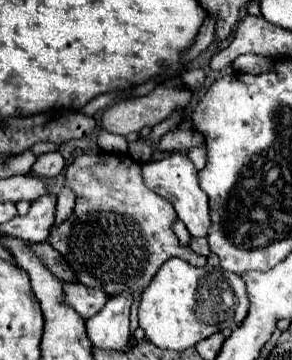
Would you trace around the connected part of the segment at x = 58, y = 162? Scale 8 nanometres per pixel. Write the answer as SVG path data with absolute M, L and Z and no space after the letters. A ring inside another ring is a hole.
M44 153L36 159L32 171L40 177L56 177L64 169L66 161L60 153Z

